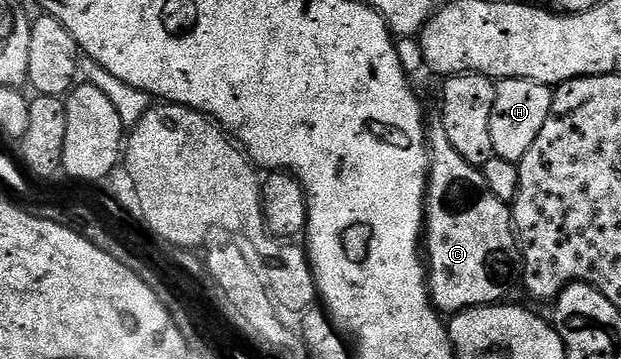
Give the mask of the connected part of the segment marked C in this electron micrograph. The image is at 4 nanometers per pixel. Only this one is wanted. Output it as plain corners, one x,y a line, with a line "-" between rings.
435,119
435,122
430,122
429,128
427,130
427,144
429,146
429,152
431,154
431,172
427,175
427,203
425,206
425,264
427,267
427,290
431,293
431,303
435,306
436,309
439,310
440,314
443,315
464,313
466,309
476,309
477,307
481,307
482,305
498,305
504,300
504,298
506,298
503,296
505,296
506,293
514,287
514,285
517,285
517,282
521,277
521,270
523,268
523,256
521,256
521,254
519,253
519,238
515,235
515,222
511,219
511,205
506,201
497,199
497,195
493,195
493,191
489,191
487,189
487,184
485,183
485,179
483,178
482,168
470,165
469,163
465,163
465,159
461,159
460,153
457,152
457,147
453,147
453,143
449,143
449,135
445,135
445,127
443,126
442,120

